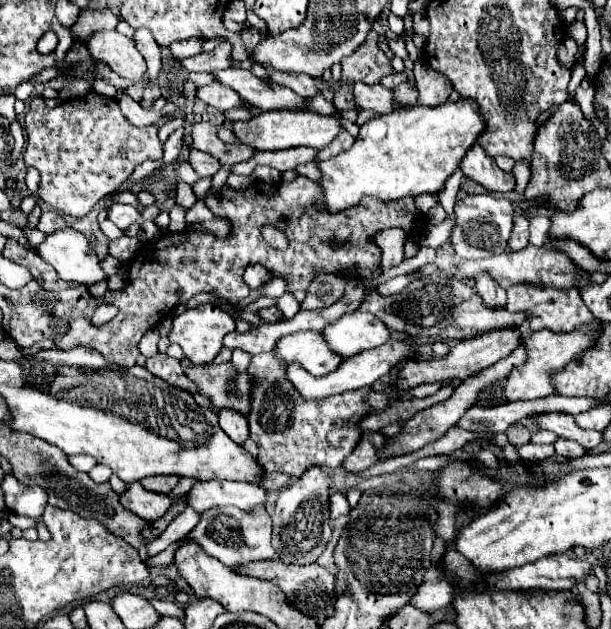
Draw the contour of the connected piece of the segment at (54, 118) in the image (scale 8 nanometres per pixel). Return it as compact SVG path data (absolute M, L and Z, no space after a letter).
M87 94L83 98L65 100L57 108L47 108L43 100L31 100L29 110L25 114L25 134L27 134L27 148L25 148L25 164L33 166L41 172L39 182L39 198L49 204L53 210L71 214L81 218L89 214L89 210L107 194L115 192L131 174L133 170L143 164L145 160L161 160L163 158L163 142L157 136L157 126L137 128L125 120L117 102L107 96Z

